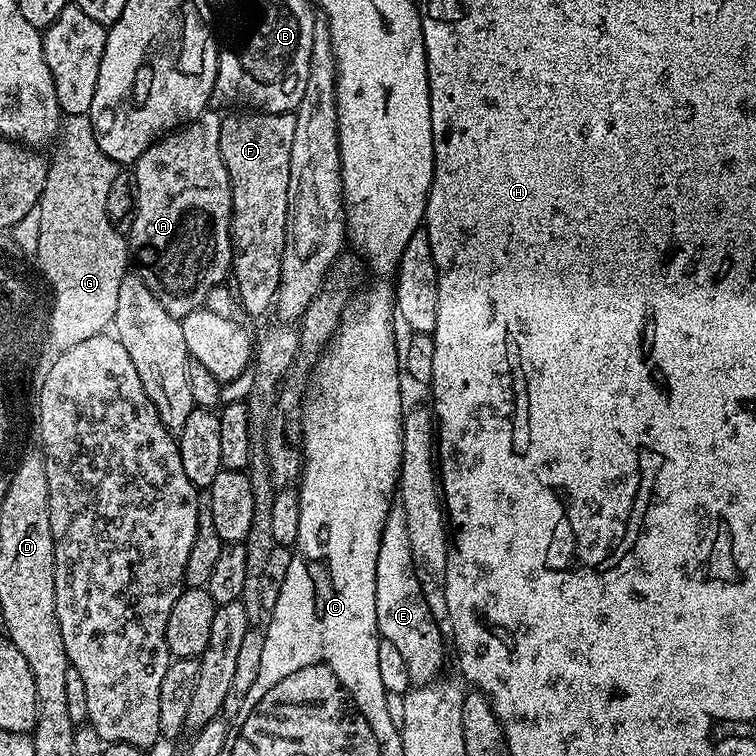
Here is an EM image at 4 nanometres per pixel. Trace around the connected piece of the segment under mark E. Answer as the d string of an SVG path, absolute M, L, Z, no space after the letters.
M403 510L388 513L388 521L382 534L382 542L376 559L376 630L386 642L394 642L394 647L406 661L406 670L410 670L413 685L428 684L441 675L440 667L444 664L444 636L440 633L441 621L436 619L418 582L414 570L414 554L410 550L410 534L406 530L406 514Z

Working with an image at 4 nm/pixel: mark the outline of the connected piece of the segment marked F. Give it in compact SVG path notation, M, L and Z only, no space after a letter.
M248 110L245 116L225 115L220 122L220 149L222 150L222 162L226 162L226 170L232 187L232 270L231 279L236 279L234 291L239 301L239 307L252 316L264 316L273 311L280 285L282 274L282 250L286 242L286 210L288 209L288 187L290 186L290 146L294 142L294 126L296 125L295 112L261 112L259 110Z

